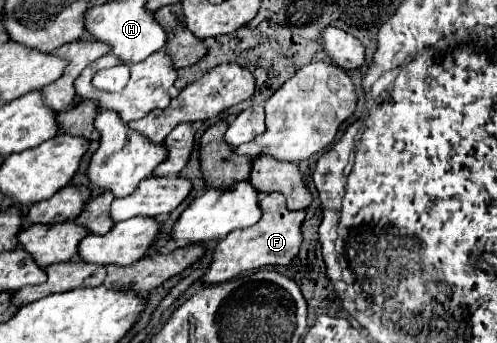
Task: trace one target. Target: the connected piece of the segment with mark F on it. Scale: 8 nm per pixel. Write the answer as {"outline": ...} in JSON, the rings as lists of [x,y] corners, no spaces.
{"outline":[[[261,193],[259,195],[261,211],[263,217],[259,223],[247,227],[247,229],[237,229],[231,231],[223,241],[219,241],[215,253],[213,253],[213,263],[209,271],[203,275],[203,283],[215,285],[215,283],[225,283],[239,273],[267,267],[267,265],[289,265],[301,249],[303,235],[301,235],[301,225],[305,221],[305,211],[289,211],[287,201],[281,193]]]}

